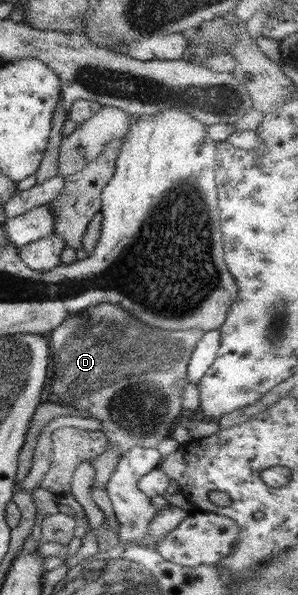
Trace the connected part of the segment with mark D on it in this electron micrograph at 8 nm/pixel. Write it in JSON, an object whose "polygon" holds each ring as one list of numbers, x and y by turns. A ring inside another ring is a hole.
{"polygon":[[103,303,93,306,88,313,67,317,50,333,51,364,54,367,52,392,62,400,61,404,89,411,93,418,102,422,102,432,106,435,110,450,92,460,95,468,92,490,106,488,122,456,136,446,158,448,163,439,171,438,178,418,186,414,182,407,182,396,185,387,190,383,188,364,197,342,204,335,204,330,151,328,129,316,129,312,125,312,123,308]]}

